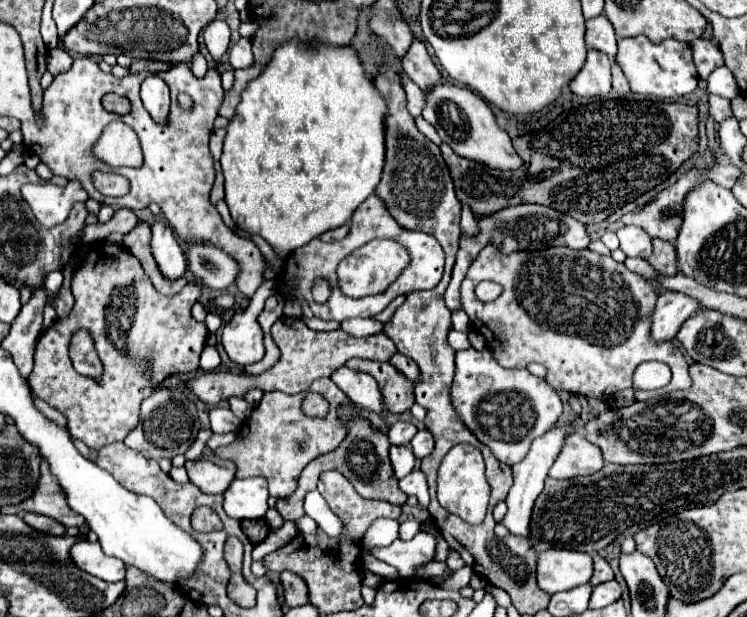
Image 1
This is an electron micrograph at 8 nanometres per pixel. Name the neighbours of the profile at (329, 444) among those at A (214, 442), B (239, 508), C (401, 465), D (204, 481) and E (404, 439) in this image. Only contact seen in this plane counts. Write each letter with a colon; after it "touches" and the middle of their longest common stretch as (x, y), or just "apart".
A: touches (225, 445)
B: touches (263, 477)
C: apart
D: touches (225, 459)
E: apart

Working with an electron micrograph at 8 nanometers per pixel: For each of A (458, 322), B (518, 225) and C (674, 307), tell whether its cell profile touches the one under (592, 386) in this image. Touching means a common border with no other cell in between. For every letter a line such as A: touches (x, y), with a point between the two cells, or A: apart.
A: touches (467, 317)
B: touches (508, 252)
C: touches (651, 325)

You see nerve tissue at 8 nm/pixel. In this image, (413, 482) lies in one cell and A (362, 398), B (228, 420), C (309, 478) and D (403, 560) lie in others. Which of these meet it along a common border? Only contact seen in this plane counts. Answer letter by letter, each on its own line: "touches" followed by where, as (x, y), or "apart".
A: apart
B: apart
C: touches (401, 489)
D: apart

